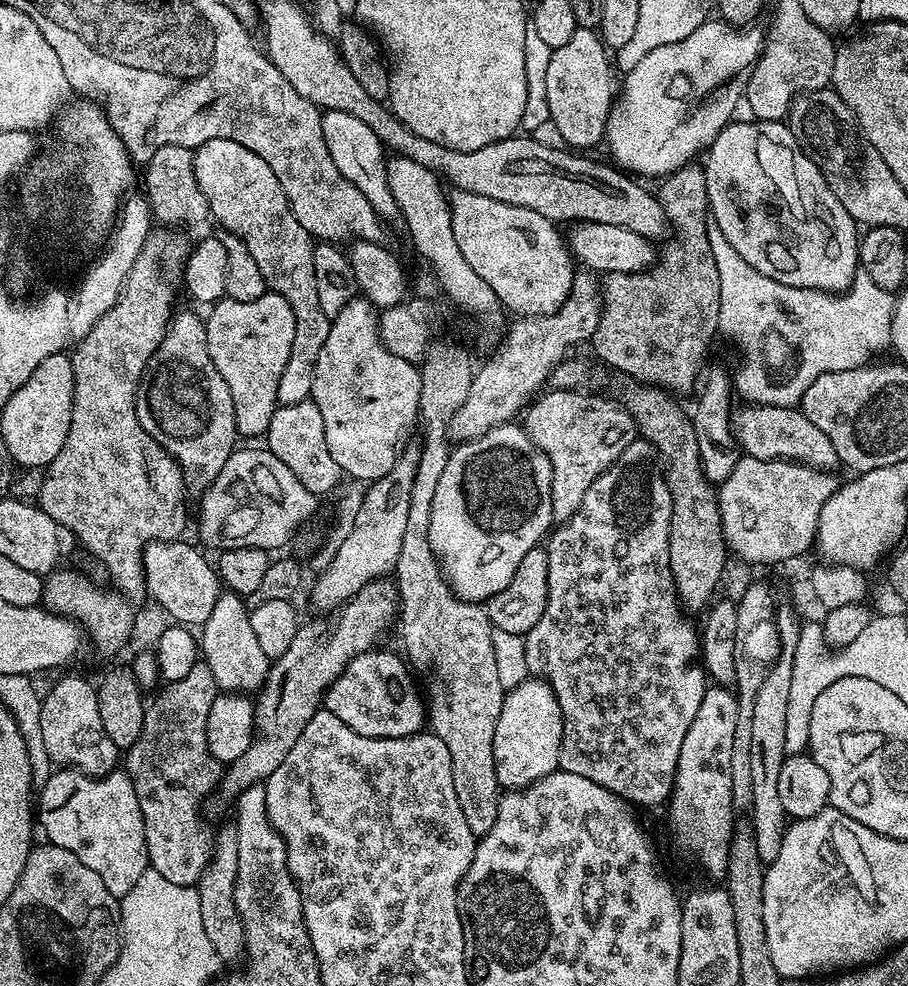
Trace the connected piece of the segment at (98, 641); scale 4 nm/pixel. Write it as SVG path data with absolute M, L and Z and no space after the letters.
M53 571L44 580L43 607L79 625L87 639L88 636L92 639L92 644L98 651L105 652L108 656L114 655L132 636L136 612L132 609L131 602L116 592L103 592L102 589L95 588L86 577L79 576L76 572L60 571Z

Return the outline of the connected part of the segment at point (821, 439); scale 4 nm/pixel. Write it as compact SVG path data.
M765 404L740 407L733 411L732 427L743 455L759 460L791 460L821 470L832 470L840 464L830 438L826 438L826 434L822 434L822 430L818 430L818 426L814 426L799 407L779 408Z

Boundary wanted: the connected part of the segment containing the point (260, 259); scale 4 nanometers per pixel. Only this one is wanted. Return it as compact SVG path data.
M211 137L201 148L195 149L192 157L194 174L198 178L198 186L208 199L208 211L211 219L221 224L225 233L235 233L238 239L246 244L251 257L258 262L267 287L271 291L282 294L286 302L290 302L290 310L294 310L294 346L290 346L290 359L286 362L286 370L282 370L282 379L278 382L278 401L280 404L293 404L309 399L314 386L314 366L318 362L318 353L326 343L326 334L330 334L332 325L330 317L322 314L322 305L318 303L318 286L314 286L314 247L313 237L294 218L290 202L278 182L274 178L274 170L254 154L254 150L246 150L238 142L230 142L226 138Z

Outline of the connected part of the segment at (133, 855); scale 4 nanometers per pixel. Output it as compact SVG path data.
M75 770L53 771L52 777L38 788L38 828L48 835L45 836L47 843L78 854L78 858L82 858L82 862L102 878L106 890L118 898L123 898L150 867L138 794L134 794L134 782L130 782L128 773L123 770L113 770L99 778L85 776Z

